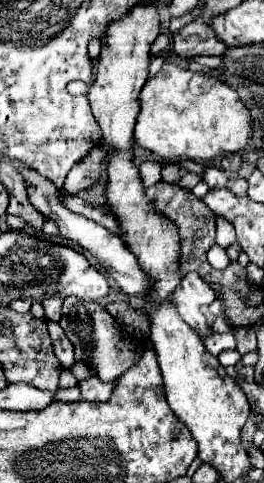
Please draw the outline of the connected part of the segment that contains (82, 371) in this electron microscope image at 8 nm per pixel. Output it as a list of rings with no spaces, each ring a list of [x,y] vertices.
[[[76,361],[68,371],[70,371],[78,381],[80,381],[80,379],[90,379],[90,377],[92,377],[92,369],[90,369],[88,365],[80,363],[80,361]]]

